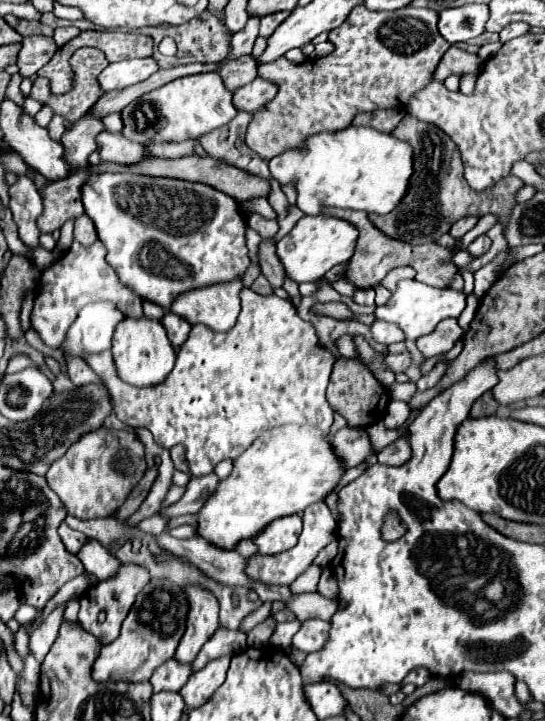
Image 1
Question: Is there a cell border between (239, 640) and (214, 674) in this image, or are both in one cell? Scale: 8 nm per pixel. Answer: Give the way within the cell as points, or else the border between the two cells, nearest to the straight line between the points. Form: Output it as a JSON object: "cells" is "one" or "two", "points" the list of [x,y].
{"cells":"two","points":[[194,672],[198,671],[199,669],[202,669],[207,663],[209,663],[209,661],[212,661],[213,659],[224,656],[232,656]]}

